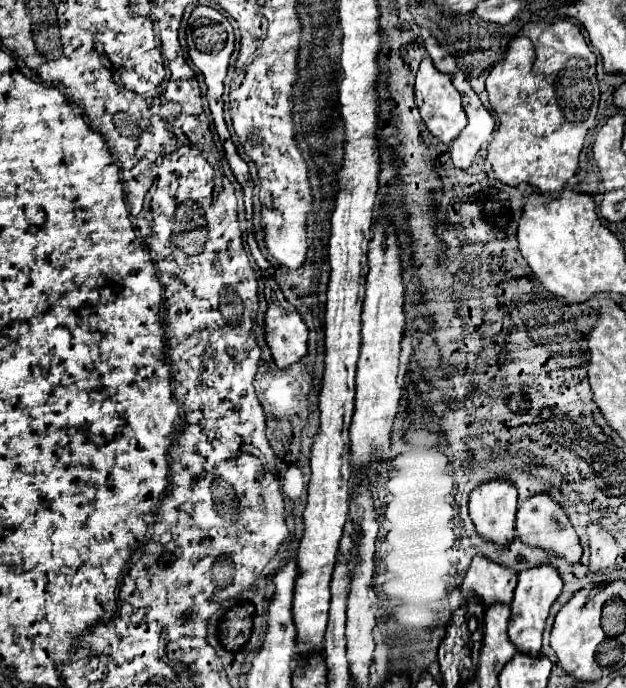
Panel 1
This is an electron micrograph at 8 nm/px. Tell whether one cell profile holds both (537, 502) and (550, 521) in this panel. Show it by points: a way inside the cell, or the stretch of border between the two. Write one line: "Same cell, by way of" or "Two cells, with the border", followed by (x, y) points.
Same cell, by way of (544, 512)

